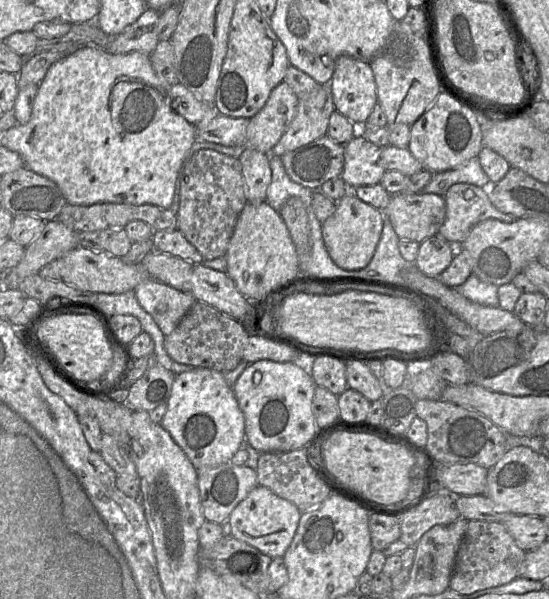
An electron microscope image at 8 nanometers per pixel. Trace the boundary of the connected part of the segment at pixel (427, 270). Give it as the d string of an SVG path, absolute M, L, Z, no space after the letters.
M436 234L420 243L416 267L429 277L438 277L455 256L455 247Z

